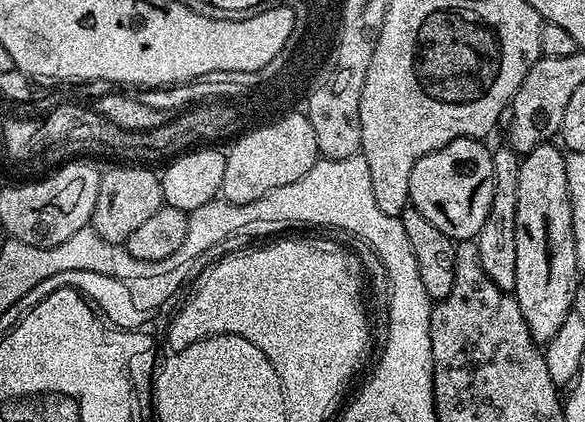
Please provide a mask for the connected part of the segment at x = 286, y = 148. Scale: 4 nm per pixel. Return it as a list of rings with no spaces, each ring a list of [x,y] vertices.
[[[297,117],[288,118],[285,122],[279,122],[278,126],[267,127],[242,140],[235,137],[229,146],[230,150],[225,151],[220,194],[232,204],[252,204],[252,200],[260,200],[265,194],[270,194],[272,188],[284,188],[284,184],[300,180],[300,176],[304,176],[304,172],[308,172],[308,168],[312,168],[320,157],[314,150],[310,122]]]

